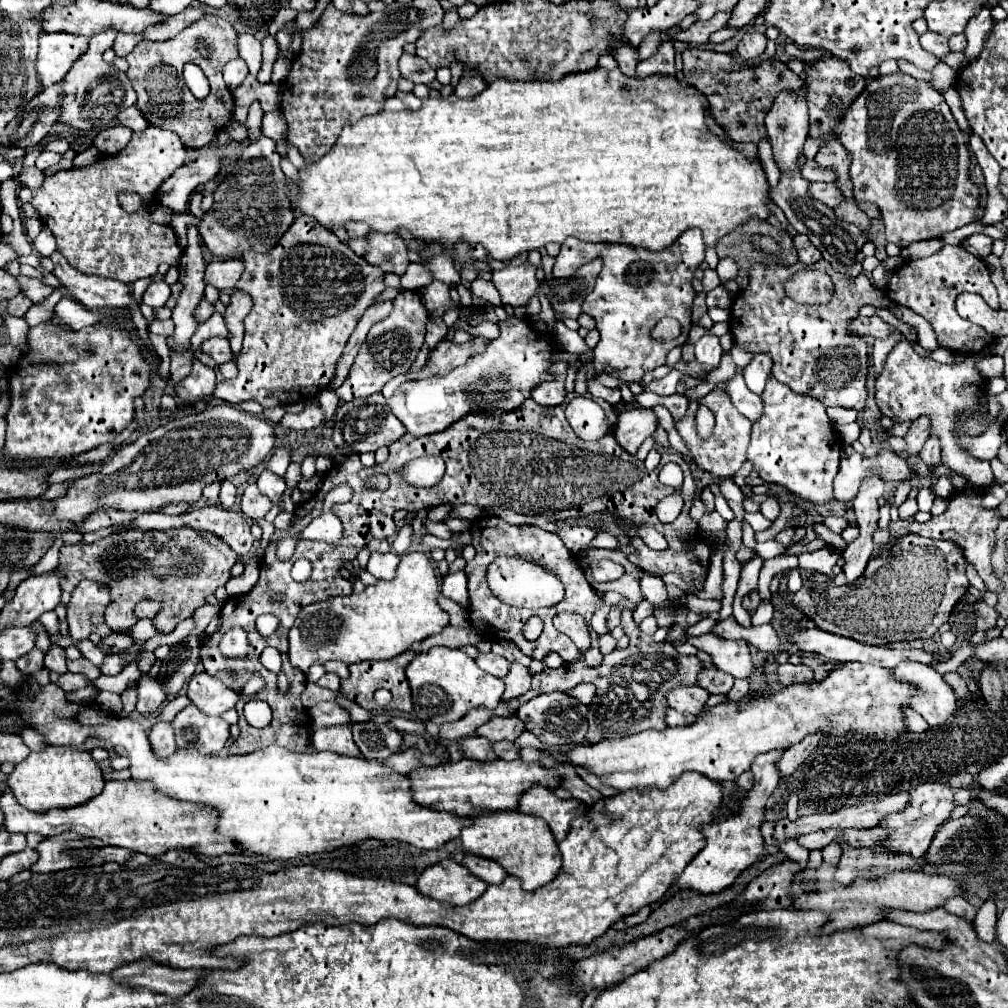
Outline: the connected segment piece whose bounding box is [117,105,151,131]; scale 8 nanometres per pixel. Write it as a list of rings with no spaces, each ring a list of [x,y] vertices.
[[[135,105],[123,109],[123,111],[117,115],[117,119],[119,119],[119,123],[123,123],[125,127],[129,127],[131,131],[143,131],[143,129],[151,127],[149,121],[143,119],[143,113],[139,113],[139,109],[137,109]]]

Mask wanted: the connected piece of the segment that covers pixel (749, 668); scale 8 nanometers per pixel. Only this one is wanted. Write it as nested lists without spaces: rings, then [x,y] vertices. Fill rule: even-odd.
[[[687,635],[687,643],[709,653],[713,657],[715,667],[733,677],[751,677],[755,671],[749,645],[743,639],[727,641],[715,635],[701,635],[701,637]]]

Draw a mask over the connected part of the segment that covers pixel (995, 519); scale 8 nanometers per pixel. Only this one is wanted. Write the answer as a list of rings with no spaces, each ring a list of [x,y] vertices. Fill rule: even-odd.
[[[951,495],[949,499],[949,505],[947,509],[937,515],[937,517],[931,517],[927,523],[917,523],[917,521],[911,521],[909,523],[909,531],[911,533],[917,533],[921,537],[933,537],[933,539],[951,539],[955,541],[963,553],[965,553],[965,559],[969,563],[975,565],[979,577],[985,581],[985,587],[993,593],[999,593],[1003,589],[1003,585],[999,583],[999,579],[993,575],[993,569],[991,569],[991,561],[989,561],[989,553],[995,545],[995,529],[999,525],[1001,517],[995,515],[991,509],[983,509],[981,507],[981,495],[969,499],[969,497],[959,497],[959,495]]]

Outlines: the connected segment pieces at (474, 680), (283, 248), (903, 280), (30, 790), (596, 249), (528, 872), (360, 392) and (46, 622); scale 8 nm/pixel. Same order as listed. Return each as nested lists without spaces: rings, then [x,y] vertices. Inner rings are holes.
[[[433,647],[429,653],[419,653],[409,665],[407,665],[407,679],[413,691],[413,711],[419,719],[423,721],[433,721],[437,725],[447,723],[447,721],[459,721],[463,715],[467,715],[471,709],[485,707],[485,709],[495,709],[495,705],[501,703],[505,685],[499,677],[493,677],[489,673],[483,673],[477,665],[475,659],[471,659],[467,653],[461,649],[447,649],[447,647]]]
[[[307,215],[297,217],[281,237],[279,245],[269,253],[261,255],[248,251],[242,256],[245,270],[235,289],[247,293],[253,299],[253,309],[245,317],[243,349],[235,361],[239,367],[239,375],[235,379],[217,383],[213,397],[223,399],[231,405],[251,399],[261,403],[263,407],[277,407],[277,403],[311,401],[331,385],[335,377],[335,365],[343,355],[349,335],[353,333],[357,321],[363,317],[365,309],[373,305],[385,289],[385,273],[377,265],[371,265],[363,257],[355,255],[331,231],[325,231],[313,221],[313,217]]]
[[[945,245],[929,257],[907,261],[901,269],[893,271],[887,285],[887,297],[895,305],[907,305],[911,311],[919,313],[931,323],[935,335],[939,337],[941,347],[961,355],[975,355],[987,349],[993,343],[993,337],[987,335],[983,327],[967,319],[961,319],[957,315],[955,299],[961,293],[977,293],[985,299],[985,303],[991,309],[999,309],[997,291],[995,291],[995,285],[991,283],[991,275],[985,261],[979,257],[973,257],[963,245]]]
[[[51,745],[41,751],[31,751],[27,759],[17,763],[13,773],[7,775],[7,785],[23,807],[31,811],[47,811],[53,807],[73,807],[89,801],[103,791],[105,781],[89,751]]]
[[[687,229],[677,241],[663,251],[649,251],[643,247],[623,243],[587,243],[579,239],[565,239],[561,251],[555,257],[553,275],[571,277],[589,259],[601,255],[603,271],[597,275],[593,291],[583,301],[583,311],[597,321],[601,339],[595,353],[595,365],[611,365],[619,369],[619,377],[625,383],[641,381],[647,369],[665,365],[665,357],[673,347],[685,345],[691,329],[691,305],[695,291],[691,277],[697,265],[705,259],[705,243],[699,229]],[[663,317],[673,317],[681,323],[681,335],[669,343],[657,343],[649,339],[649,331]]]
[[[487,811],[485,815],[471,815],[471,821],[473,823],[463,827],[459,835],[463,853],[497,861],[509,875],[519,877],[527,891],[549,883],[557,875],[561,867],[561,853],[543,819],[535,819],[519,811]]]
[[[405,291],[405,293],[397,295],[393,305],[395,305],[393,311],[383,321],[379,321],[371,327],[365,343],[361,345],[361,349],[355,357],[355,363],[349,369],[347,381],[343,381],[343,385],[335,389],[335,393],[341,401],[351,401],[355,397],[369,397],[373,393],[379,393],[381,387],[391,377],[407,371],[411,367],[411,363],[415,361],[415,357],[423,345],[423,337],[425,337],[427,309],[423,307],[419,293],[415,293],[415,291]]]
[[[55,611],[43,613],[43,615],[39,617],[39,623],[45,627],[45,631],[49,633],[49,637],[59,637],[59,619],[57,619]]]

